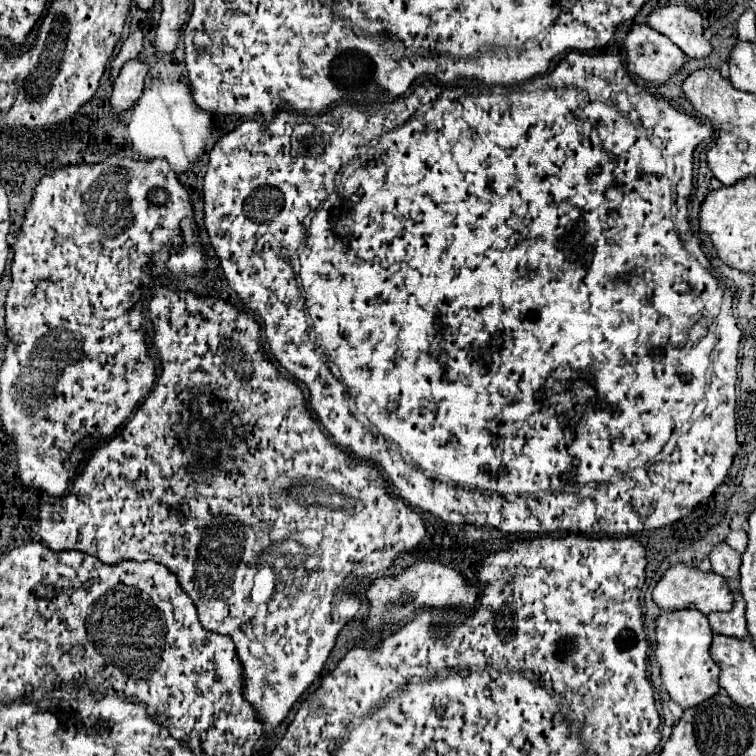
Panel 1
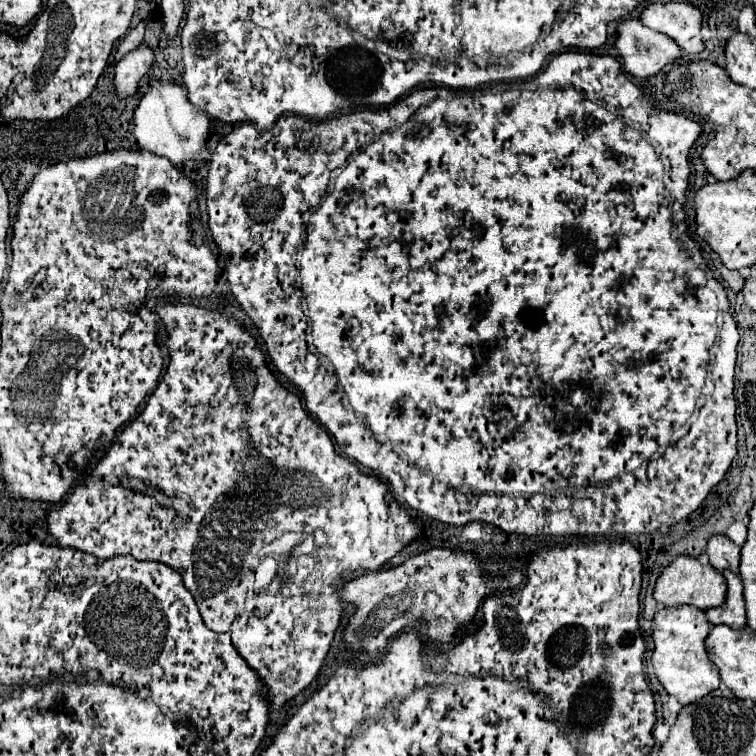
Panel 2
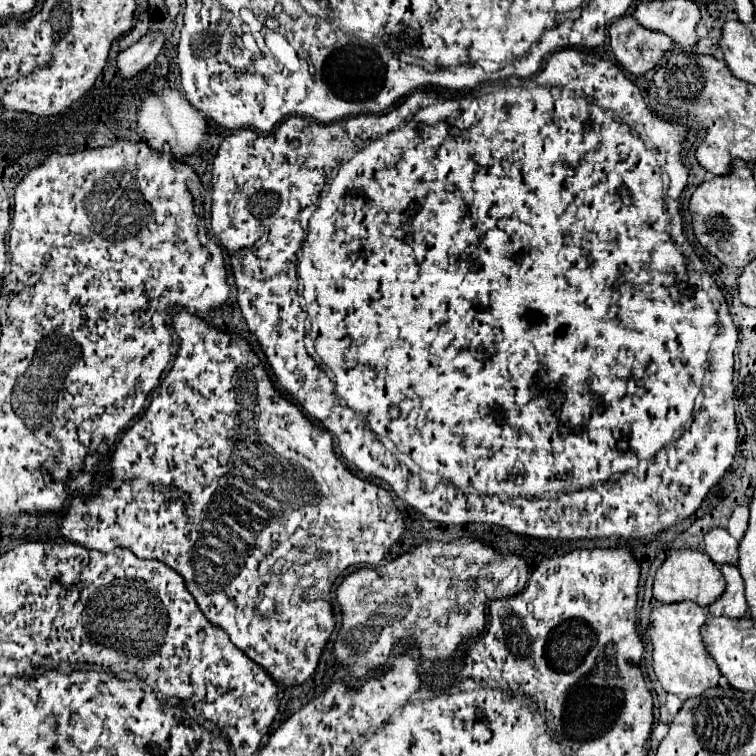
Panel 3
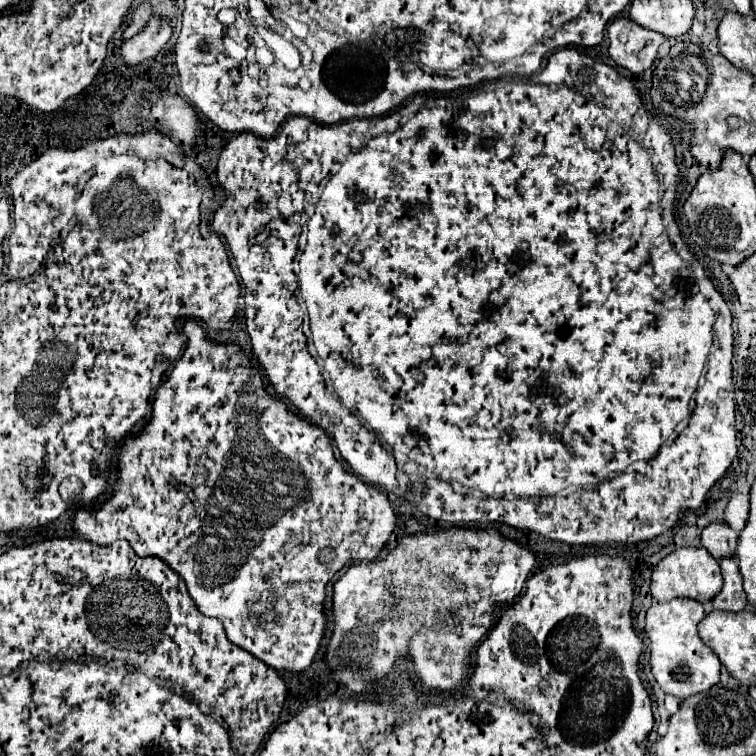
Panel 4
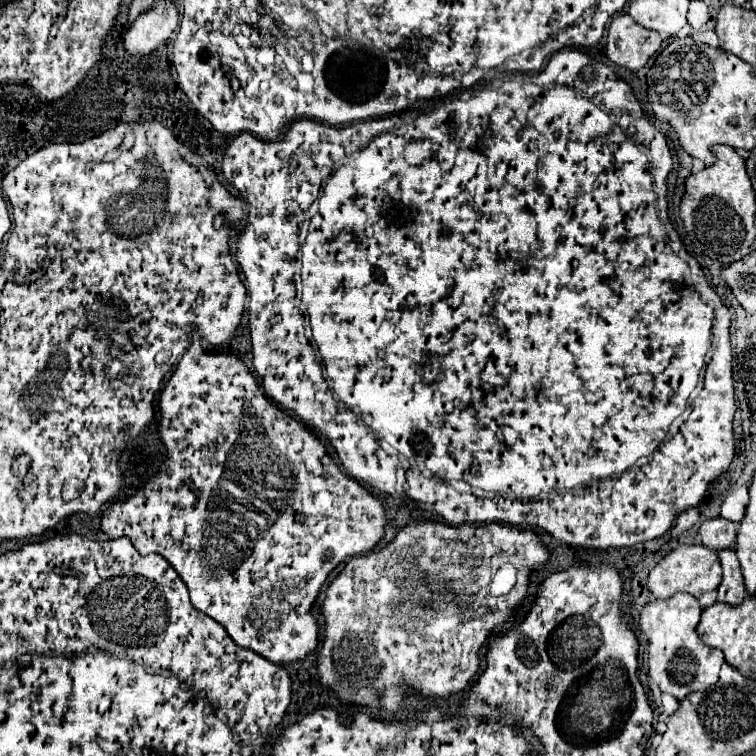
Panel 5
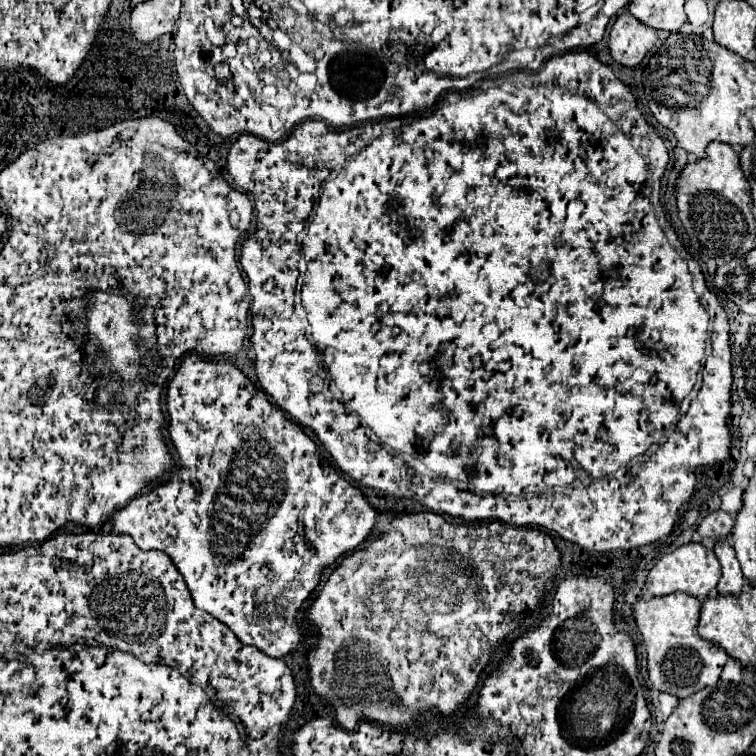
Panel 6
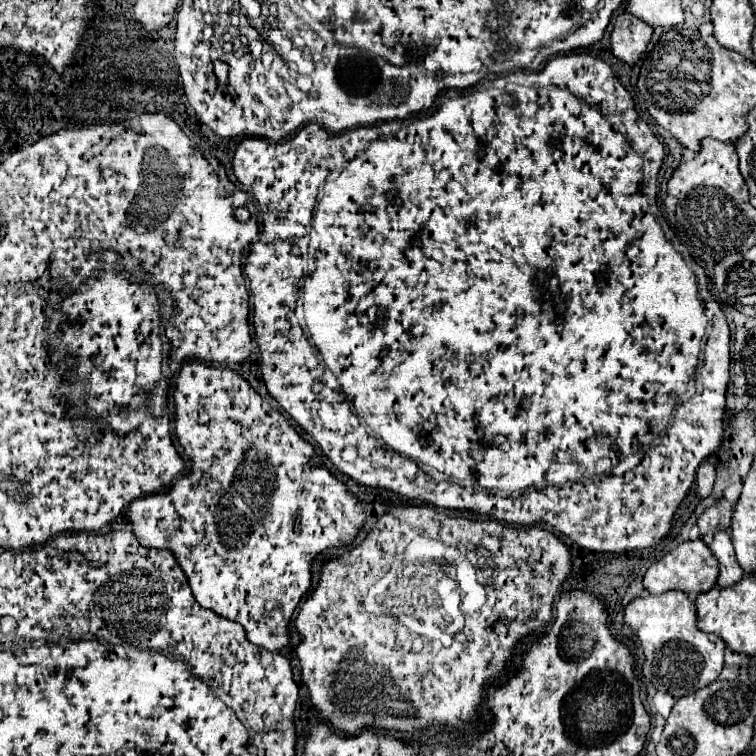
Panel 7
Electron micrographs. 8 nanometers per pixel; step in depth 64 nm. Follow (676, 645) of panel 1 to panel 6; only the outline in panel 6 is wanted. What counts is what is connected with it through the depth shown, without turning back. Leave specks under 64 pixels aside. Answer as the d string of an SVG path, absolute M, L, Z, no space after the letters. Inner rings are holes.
M674 592L668 596L652 596L632 606L634 622L644 638L648 652L650 682L660 692L668 692L676 698L686 698L706 686L714 686L728 658L724 648L698 636L696 632L698 614L700 614L700 600L684 592Z

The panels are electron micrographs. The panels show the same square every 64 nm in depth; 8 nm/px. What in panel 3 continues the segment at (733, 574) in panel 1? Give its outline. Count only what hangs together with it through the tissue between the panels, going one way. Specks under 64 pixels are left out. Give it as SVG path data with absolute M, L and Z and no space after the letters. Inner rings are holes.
M712 528L704 534L704 552L714 564L736 564L738 540L726 528Z

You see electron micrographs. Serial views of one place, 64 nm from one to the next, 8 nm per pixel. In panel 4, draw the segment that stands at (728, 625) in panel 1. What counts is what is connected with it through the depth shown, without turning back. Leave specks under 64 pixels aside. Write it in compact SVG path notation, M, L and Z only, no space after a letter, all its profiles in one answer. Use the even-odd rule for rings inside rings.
M726 556L720 560L724 586L718 596L714 596L712 604L716 610L728 610L728 612L740 612L746 608L748 600L742 588L742 574L738 568L738 560L734 556Z

